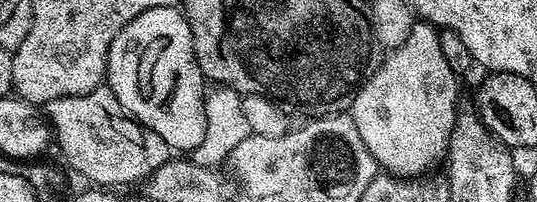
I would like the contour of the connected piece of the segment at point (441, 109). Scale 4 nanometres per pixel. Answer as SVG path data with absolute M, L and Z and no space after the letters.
M427 20L413 21L406 44L387 55L384 63L377 65L363 79L361 88L352 101L350 113L366 148L374 156L377 167L393 176L420 176L448 152L450 132L456 123L457 107L452 107L452 93L456 90L458 75L446 64L439 44L440 30Z

